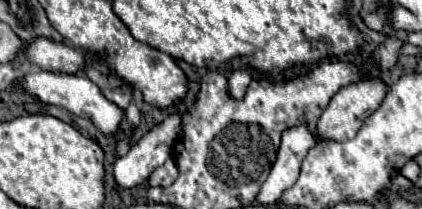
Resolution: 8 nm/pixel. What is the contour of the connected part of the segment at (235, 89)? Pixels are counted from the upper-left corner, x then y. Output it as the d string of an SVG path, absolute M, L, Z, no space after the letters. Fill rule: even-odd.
M242 66L238 70L232 70L228 76L228 94L234 100L242 100L250 82L252 82L252 68L250 66Z

